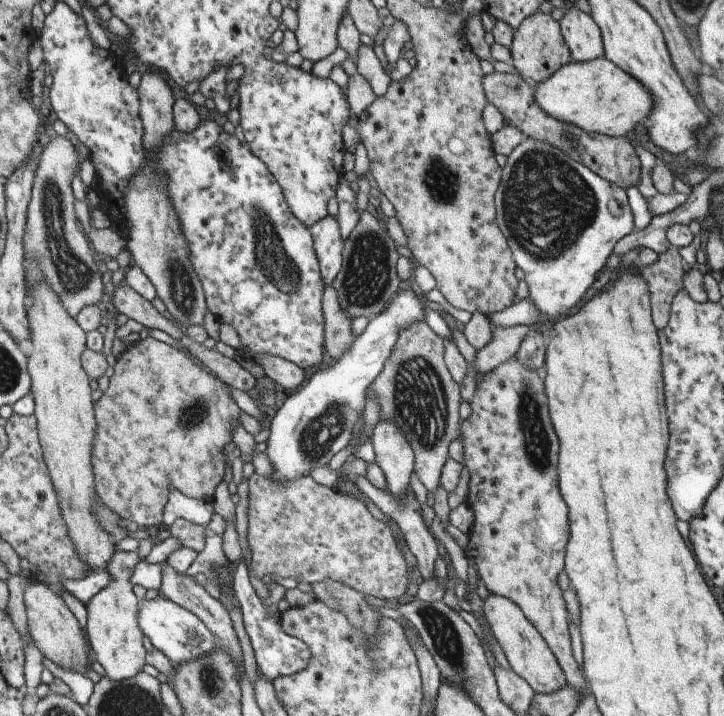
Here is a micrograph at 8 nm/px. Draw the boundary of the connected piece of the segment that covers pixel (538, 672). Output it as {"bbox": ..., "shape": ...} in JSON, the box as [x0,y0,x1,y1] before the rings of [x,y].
{"bbox":[483,594,566,694],"shape":[[[489,594],[484,600],[483,612],[500,648],[512,670],[526,680],[534,694],[552,694],[566,685],[564,672],[542,634],[524,616],[517,604],[498,594]]]}

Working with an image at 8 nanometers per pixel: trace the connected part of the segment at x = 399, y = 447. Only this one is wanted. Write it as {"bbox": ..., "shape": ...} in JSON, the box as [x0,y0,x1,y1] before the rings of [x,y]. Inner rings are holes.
{"bbox":[370,420,415,500],"shape":[[[392,420],[378,421],[370,441],[375,452],[375,462],[386,478],[385,491],[396,500],[404,500],[415,465],[415,454],[410,442]]]}

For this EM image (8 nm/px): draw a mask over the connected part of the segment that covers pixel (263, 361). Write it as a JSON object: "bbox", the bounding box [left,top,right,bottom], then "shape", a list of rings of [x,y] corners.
{"bbox":[255,356,305,390],"shape":[[[256,356],[255,360],[263,367],[265,376],[286,390],[298,390],[305,381],[304,369],[294,362],[277,356]]]}

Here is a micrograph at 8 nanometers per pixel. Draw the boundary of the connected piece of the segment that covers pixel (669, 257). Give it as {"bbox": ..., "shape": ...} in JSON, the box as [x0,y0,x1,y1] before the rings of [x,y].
{"bbox":[638,246,684,329],"shape":[[[671,246],[659,253],[658,260],[650,266],[638,267],[640,276],[648,284],[652,304],[652,320],[657,329],[666,328],[670,320],[671,304],[676,294],[684,288],[682,256],[679,247]]]}

